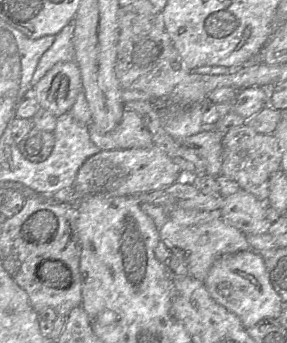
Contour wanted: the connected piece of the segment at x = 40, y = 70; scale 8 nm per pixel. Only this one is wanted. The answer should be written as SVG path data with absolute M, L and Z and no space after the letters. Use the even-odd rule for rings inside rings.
M70 22L55 35L52 45L40 57L31 79L31 87L56 63L72 60L74 60L73 22Z

